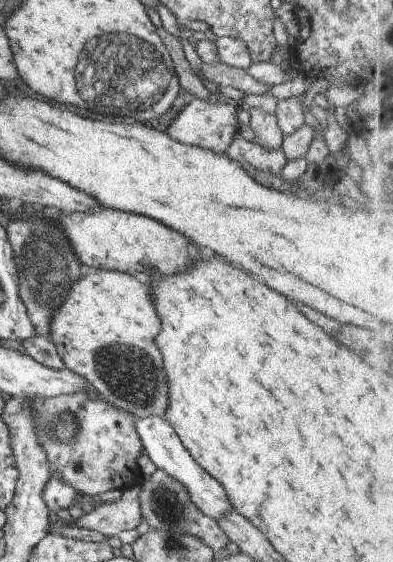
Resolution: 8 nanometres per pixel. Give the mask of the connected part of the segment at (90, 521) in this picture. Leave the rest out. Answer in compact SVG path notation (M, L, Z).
M135 485L123 489L119 499L102 503L89 512L81 511L75 515L75 523L67 522L67 524L75 524L106 537L136 529L141 521L138 504L139 488L140 485Z

